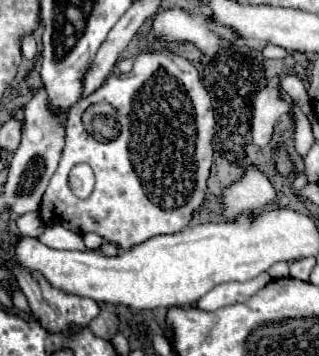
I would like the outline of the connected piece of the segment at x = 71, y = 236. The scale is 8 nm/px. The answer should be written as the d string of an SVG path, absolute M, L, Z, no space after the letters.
M51 225L45 227L43 235L39 237L41 243L45 243L47 247L57 250L86 250L83 236L65 229L63 225Z

